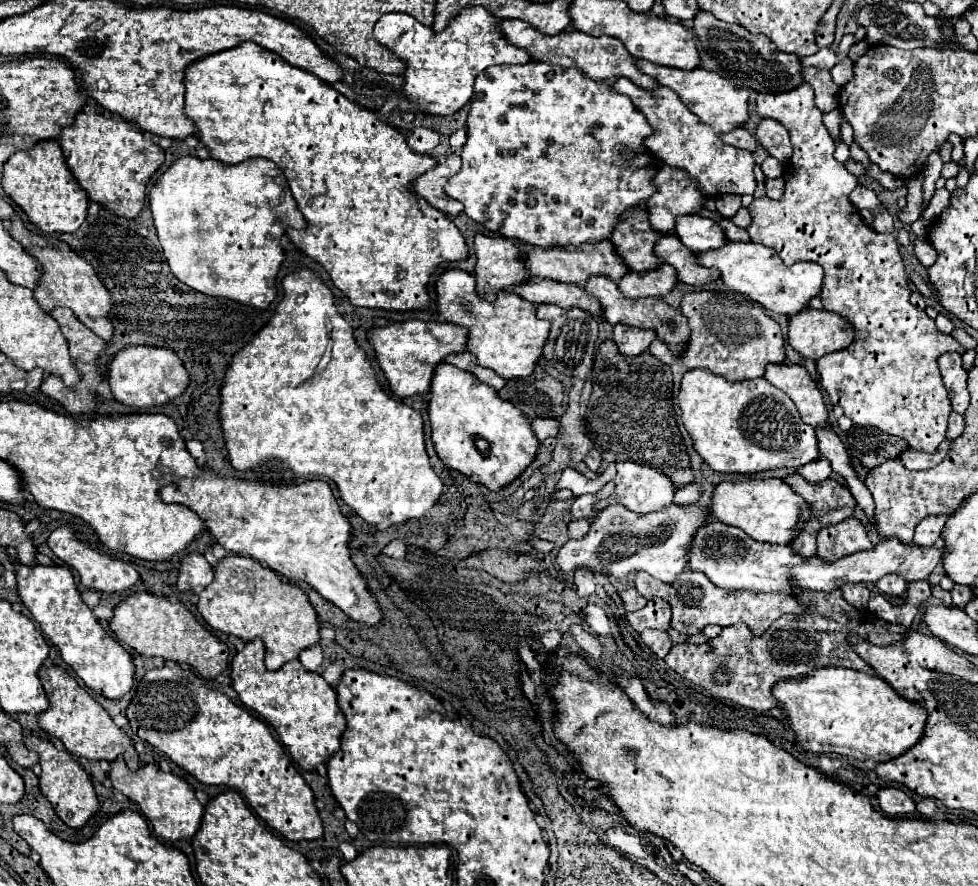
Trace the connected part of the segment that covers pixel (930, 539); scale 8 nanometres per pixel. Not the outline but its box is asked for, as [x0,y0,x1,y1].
[915,515,947,547]

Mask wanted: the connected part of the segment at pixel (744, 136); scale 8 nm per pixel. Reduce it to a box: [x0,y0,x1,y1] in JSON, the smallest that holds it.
[721,129,759,153]

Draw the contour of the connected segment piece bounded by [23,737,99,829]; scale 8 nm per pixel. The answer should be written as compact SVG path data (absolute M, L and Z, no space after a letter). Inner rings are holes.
M25 737L23 741L25 741L27 749L39 753L39 759L41 759L39 789L47 797L47 801L53 805L59 819L71 829L83 827L99 809L99 801L97 801L97 795L95 795L93 783L91 783L89 775L85 773L85 769L65 749L59 751L51 741L43 741L43 739L37 739L37 737Z

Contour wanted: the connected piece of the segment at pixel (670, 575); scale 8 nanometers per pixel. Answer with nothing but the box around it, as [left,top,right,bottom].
[557,494,709,581]

